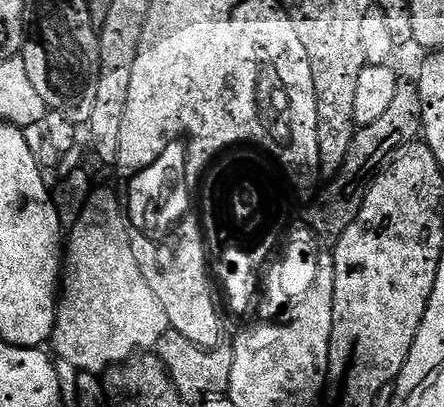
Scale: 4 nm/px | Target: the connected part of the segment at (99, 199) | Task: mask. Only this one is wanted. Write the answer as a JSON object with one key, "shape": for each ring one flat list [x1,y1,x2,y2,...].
{"shape":[[99,188,90,192,88,202,66,240,62,287,50,339,50,346,53,346,57,357,69,361,81,373,94,375,105,373,112,366,129,360,135,353,155,349,158,340,171,329,165,305,142,274,117,196,108,188]]}

